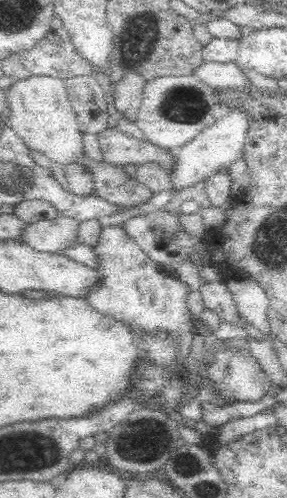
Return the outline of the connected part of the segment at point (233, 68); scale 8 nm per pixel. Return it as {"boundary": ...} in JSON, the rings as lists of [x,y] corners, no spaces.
{"boundary":[[[235,62],[228,63],[203,63],[194,75],[200,78],[210,88],[221,90],[235,89],[244,91],[251,97],[251,79],[243,68]]]}

